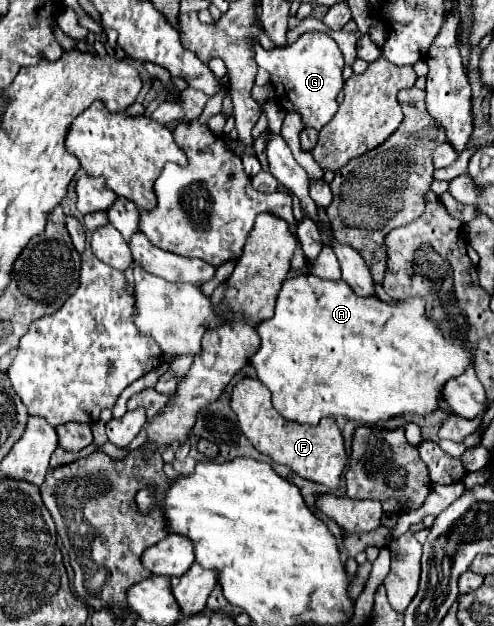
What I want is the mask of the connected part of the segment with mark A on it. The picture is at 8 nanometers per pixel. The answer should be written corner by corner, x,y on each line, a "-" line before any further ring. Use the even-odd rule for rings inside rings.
310,273
284,281
274,317
258,323
256,333
260,335
260,347
252,355
250,365
256,367
258,379
270,389
272,405
284,419
308,425
336,415
362,425
376,425
382,419
408,411
418,415
430,413
442,399
440,391
444,383
462,375
472,363
472,353
446,341
426,317
422,299
388,305
378,297
356,297
346,281
326,281

